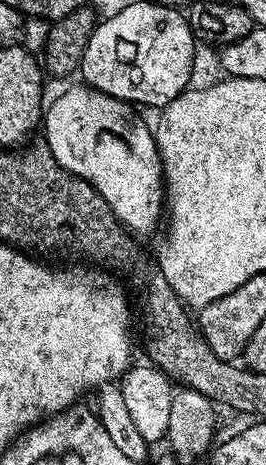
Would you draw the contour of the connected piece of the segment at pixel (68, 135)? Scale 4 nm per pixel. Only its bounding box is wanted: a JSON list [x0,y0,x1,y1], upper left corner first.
[44,87,164,233]

